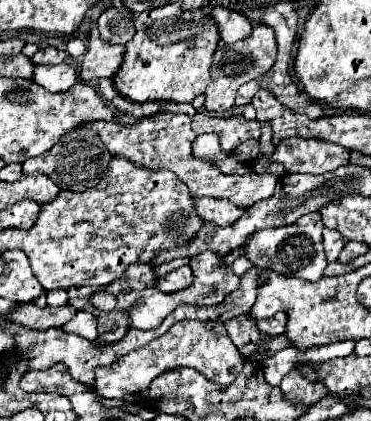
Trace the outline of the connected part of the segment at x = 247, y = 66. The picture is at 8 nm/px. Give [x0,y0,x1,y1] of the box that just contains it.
[204,25,276,113]

